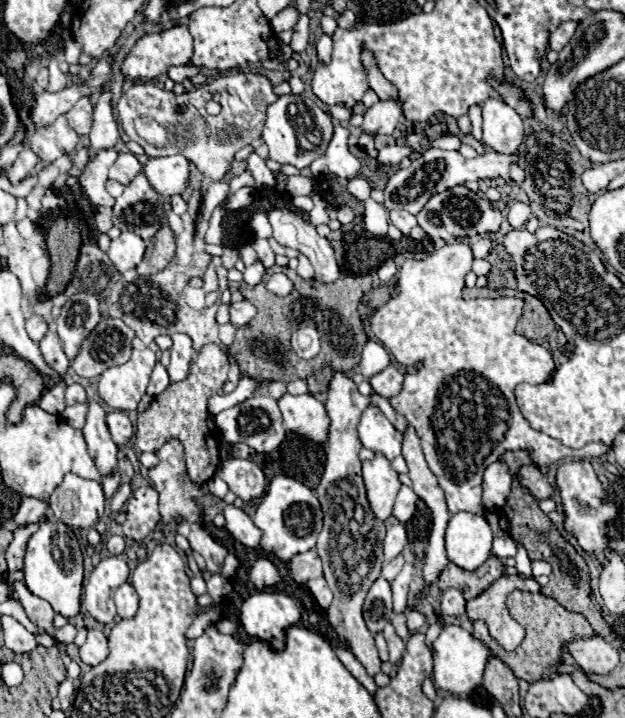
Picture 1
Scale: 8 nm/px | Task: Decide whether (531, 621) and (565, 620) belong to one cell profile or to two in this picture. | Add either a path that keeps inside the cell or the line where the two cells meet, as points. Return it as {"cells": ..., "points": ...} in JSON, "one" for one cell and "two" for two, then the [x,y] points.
{"cells":"one","points":[[552,616]]}

